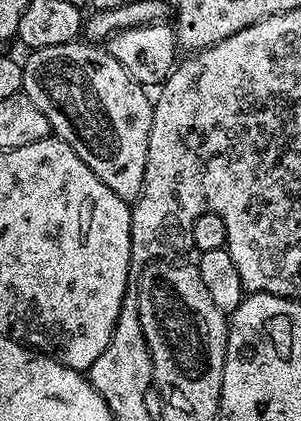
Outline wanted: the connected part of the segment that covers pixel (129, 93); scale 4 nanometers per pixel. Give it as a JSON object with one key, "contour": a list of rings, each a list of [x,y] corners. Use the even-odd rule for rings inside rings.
{"contour":[[[77,39],[58,47],[31,50],[22,61],[22,92],[46,115],[52,133],[66,142],[114,195],[134,203],[144,182],[154,101],[144,94],[145,86],[126,75],[122,63],[111,57],[107,48],[82,42]]]}

